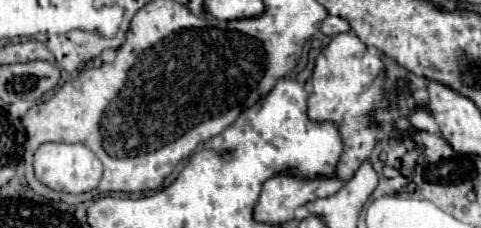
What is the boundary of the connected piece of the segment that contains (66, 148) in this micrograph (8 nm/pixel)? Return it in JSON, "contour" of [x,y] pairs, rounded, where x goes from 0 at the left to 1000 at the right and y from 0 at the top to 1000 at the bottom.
{"contour":[[[98,623],[98,632],[85,632],[73,667],[73,772],[81,798],[89,798],[110,833],[168,851],[202,825],[210,789],[210,719],[206,719],[206,693],[173,632]]]}

